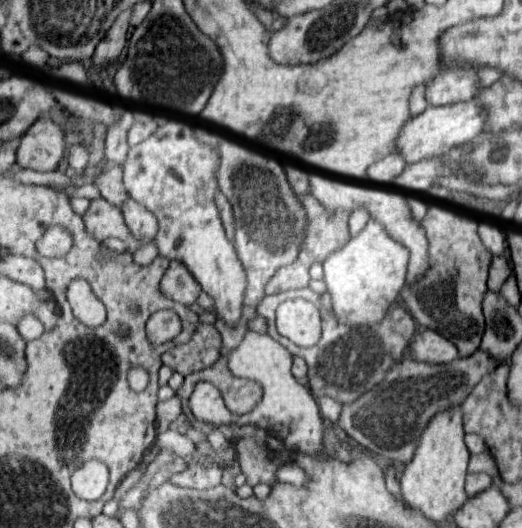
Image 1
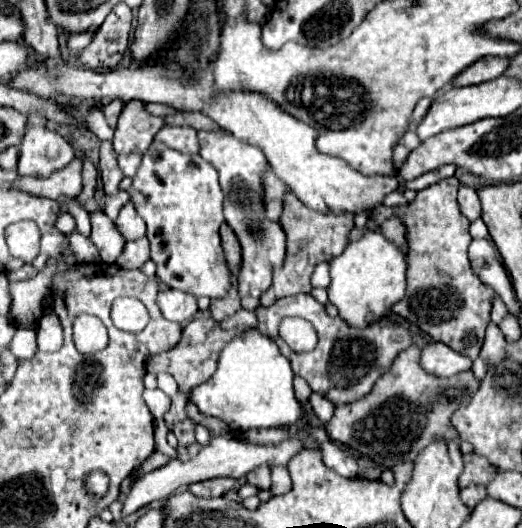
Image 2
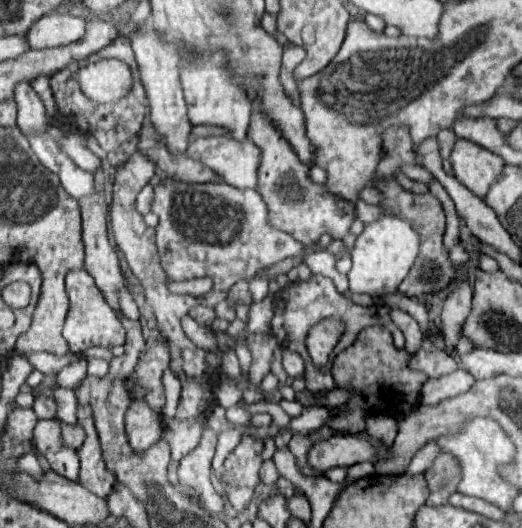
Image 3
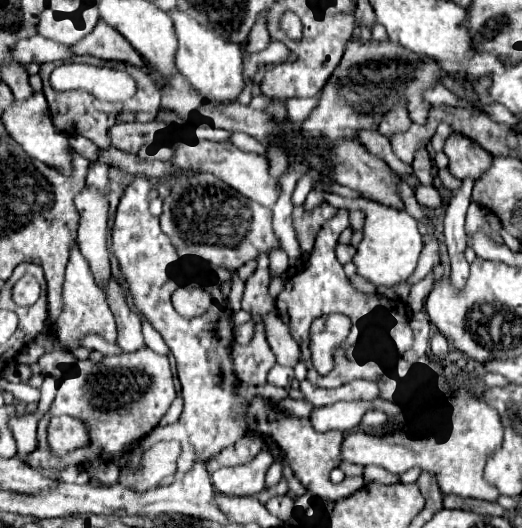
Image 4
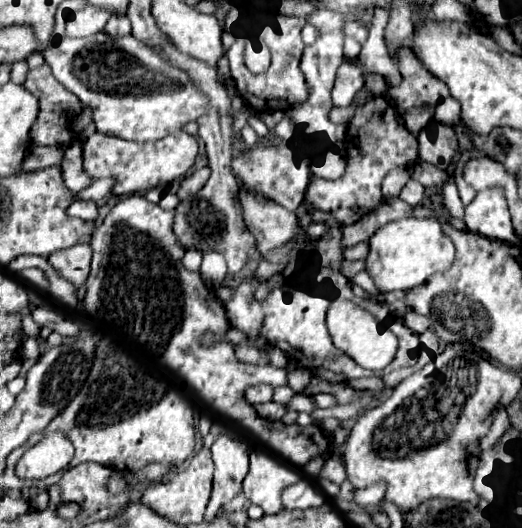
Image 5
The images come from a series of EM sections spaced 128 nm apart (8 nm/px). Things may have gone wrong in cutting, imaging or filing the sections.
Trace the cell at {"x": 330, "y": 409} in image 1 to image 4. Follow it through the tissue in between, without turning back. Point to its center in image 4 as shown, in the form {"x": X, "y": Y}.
{"x": 287, "y": 351}

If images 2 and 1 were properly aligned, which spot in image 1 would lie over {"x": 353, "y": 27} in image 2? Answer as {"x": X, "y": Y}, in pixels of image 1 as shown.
{"x": 349, "y": 45}

